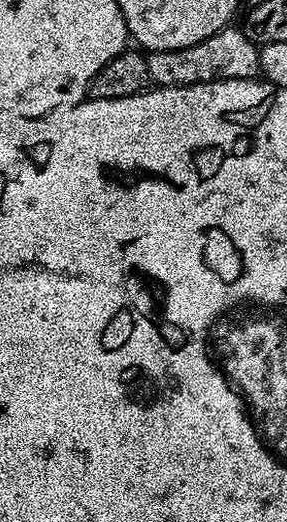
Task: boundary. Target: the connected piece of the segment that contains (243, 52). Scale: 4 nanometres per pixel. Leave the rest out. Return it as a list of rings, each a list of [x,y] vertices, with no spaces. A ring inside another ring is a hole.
[[[235,24],[213,32],[213,36],[209,36],[209,40],[201,40],[201,44],[176,50],[153,50],[146,55],[146,59],[149,76],[155,86],[188,86],[217,80],[260,77],[259,46]]]

